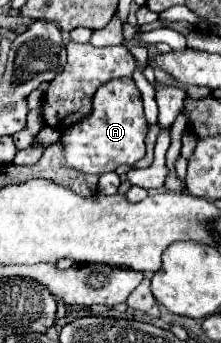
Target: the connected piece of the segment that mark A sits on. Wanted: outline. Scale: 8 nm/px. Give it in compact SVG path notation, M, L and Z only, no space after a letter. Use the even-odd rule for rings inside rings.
M130 77L112 79L100 85L94 93L92 113L62 133L64 157L68 167L72 169L102 175L108 171L116 171L120 165L134 165L136 161L140 161L144 157L144 137L146 121L138 87ZM106 103L110 103L110 107L106 107Z

